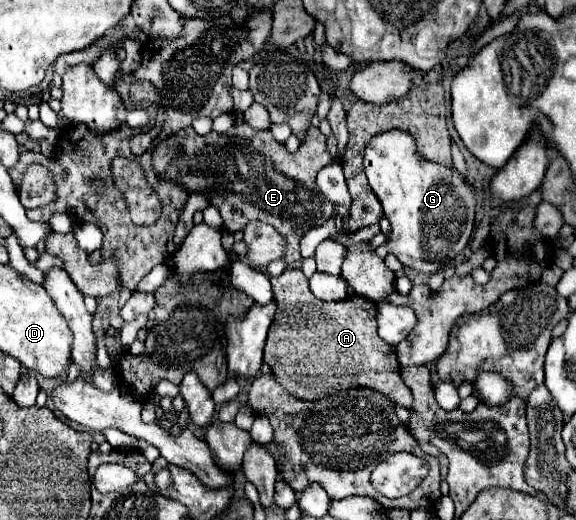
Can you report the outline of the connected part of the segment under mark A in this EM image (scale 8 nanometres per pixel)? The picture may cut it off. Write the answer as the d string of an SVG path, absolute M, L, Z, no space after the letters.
M286 269L278 277L270 277L276 313L274 321L268 331L266 347L264 347L264 363L270 365L272 375L276 381L294 397L304 401L318 401L326 395L354 389L354 387L370 387L386 397L390 397L396 405L410 409L412 393L404 385L400 377L400 365L396 359L396 351L392 345L378 337L378 323L376 323L376 303L368 301L366 297L352 295L342 301L320 301L312 295L308 287L308 279L300 269Z

